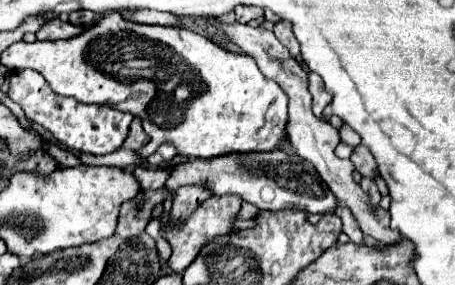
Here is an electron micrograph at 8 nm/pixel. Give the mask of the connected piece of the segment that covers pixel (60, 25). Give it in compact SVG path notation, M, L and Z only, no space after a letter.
M54 17L54 19L50 19L50 21L46 21L40 29L38 29L38 33L36 33L36 37L42 41L54 41L54 39L68 39L68 37L74 37L76 33L80 33L80 29L82 27L74 27L74 25L70 25L70 23L64 23L64 21L60 21L58 17Z

